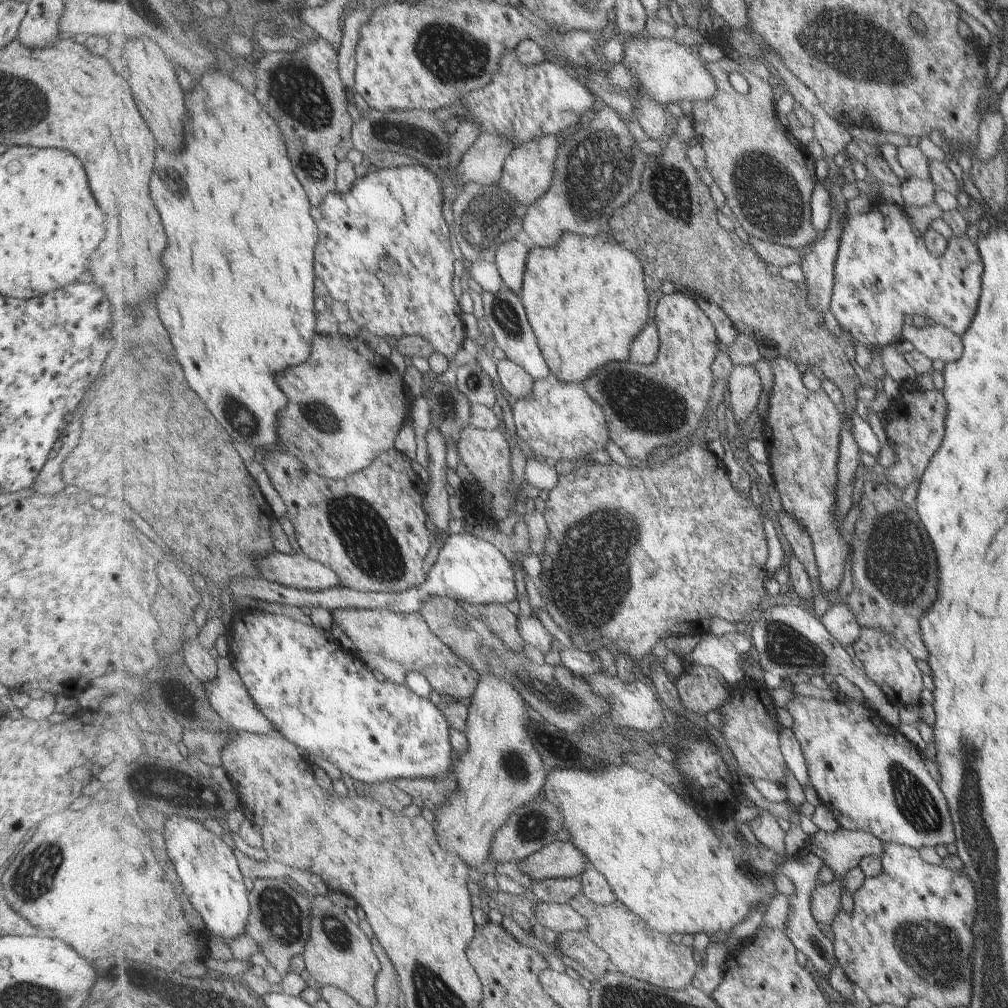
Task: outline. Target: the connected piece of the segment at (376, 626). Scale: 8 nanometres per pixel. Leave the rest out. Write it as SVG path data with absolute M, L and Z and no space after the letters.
M367 607L331 611L332 618L355 644L355 652L361 654L378 653L384 658L401 663L407 671L419 672L445 701L469 700L475 694L480 674L469 662L459 658L431 630L420 612L390 611Z

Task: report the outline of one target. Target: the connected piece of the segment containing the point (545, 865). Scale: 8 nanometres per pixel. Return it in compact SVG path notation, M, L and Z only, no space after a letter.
M572 840L554 842L520 862L521 870L531 879L570 879L579 877L589 865L588 858Z

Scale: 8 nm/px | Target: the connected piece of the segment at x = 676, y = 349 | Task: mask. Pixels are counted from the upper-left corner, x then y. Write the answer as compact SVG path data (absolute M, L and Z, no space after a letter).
M680 290L665 295L653 311L653 321L658 326L661 339L658 359L651 364L625 362L612 362L601 367L584 384L587 394L603 409L608 418L608 433L612 442L631 460L649 460L649 452L663 444L672 444L686 438L694 440L702 431L705 412L709 408L713 394L713 360L719 352L720 339L715 325L703 310L701 300L696 296L689 297Z

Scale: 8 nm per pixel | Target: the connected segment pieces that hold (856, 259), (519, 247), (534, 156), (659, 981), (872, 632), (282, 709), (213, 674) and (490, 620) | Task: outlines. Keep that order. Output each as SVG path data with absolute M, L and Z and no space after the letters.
M883 198L876 200L875 203L871 205L871 208L866 213L863 212L845 212L842 224L842 233L840 236L839 246L837 254L835 255L835 260L833 263L833 286L830 294L830 303L828 304L828 310L831 316L835 319L837 326L847 330L849 332L849 337L861 342L864 346L870 348L874 344L889 344L889 340L893 342L897 336L899 336L899 330L901 330L901 320L905 314L909 316L927 316L933 319L933 322L946 326L949 330L952 330L957 336L961 336L968 326L970 325L971 318L975 314L975 308L979 306L979 296L980 296L980 276L983 270L981 266L982 261L979 260L974 245L968 240L968 237L963 236L962 238L955 239L953 236L946 238L947 243L944 253L939 257L934 257L932 254L928 253L927 247L924 242L921 242L917 236L911 234L911 224L907 222L907 216L903 214L902 208L897 208L895 203L885 203Z
M514 239L496 249L495 263L504 285L509 286L517 294L523 290L530 250L525 244Z
M549 135L533 139L529 143L524 143L523 147L515 148L503 164L503 172L501 172L501 178L497 181L497 186L522 204L529 207L533 206L540 198L545 196L546 190L554 181L561 139L560 136Z
M581 892L569 904L588 921L588 930L584 932L610 956L614 971L664 989L682 989L689 986L699 971L692 947L673 942L667 933L649 927L644 919L621 901L600 905Z
M860 627L857 638L850 644L853 654L862 664L862 671L871 679L871 682L881 689L889 704L902 707L907 704L917 706L919 695L923 689L921 671L915 665L915 659L898 639L881 629Z
M257 610L243 614L229 629L228 656L233 666L253 696L253 702L263 714L267 714L267 718L271 718L275 728L287 740L327 760L341 773L371 784L403 777L442 779L449 770L453 773L453 724L445 716L445 703L433 704L427 697L417 696L405 684L377 680L354 652L344 649L321 629L291 616Z
M196 639L188 640L184 646L184 654L187 668L203 685L217 678L219 674L217 658L213 658L213 654L203 644L199 644Z
M503 603L485 604L479 608L481 620L511 648L515 654L523 656L522 644L525 644L521 630L519 630L520 618L509 611Z

